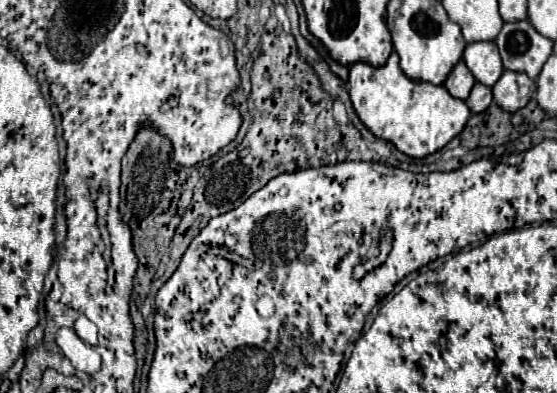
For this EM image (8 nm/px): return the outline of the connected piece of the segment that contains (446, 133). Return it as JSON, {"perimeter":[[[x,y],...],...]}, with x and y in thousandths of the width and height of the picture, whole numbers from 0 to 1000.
{"perimeter":[[[709,132],[684,173],[670,173],[652,158],[634,163],[627,173],[627,249],[645,305],[666,341],[709,366],[716,387],[738,402],[763,402],[792,382],[803,361],[831,336],[846,295],[838,265],[813,249],[799,219],[734,204],[720,183]]]}

